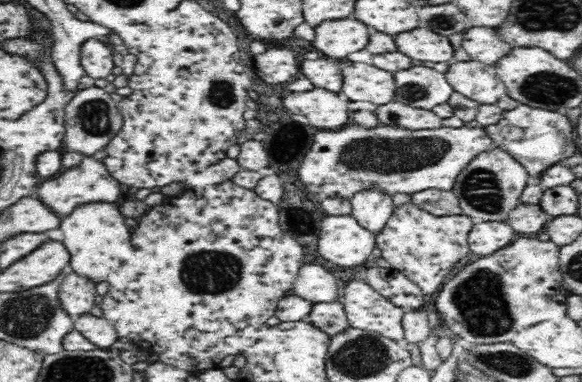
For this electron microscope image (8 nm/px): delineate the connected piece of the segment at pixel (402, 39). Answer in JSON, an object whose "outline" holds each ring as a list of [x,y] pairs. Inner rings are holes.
{"outline":[[[416,27],[408,32],[394,35],[396,48],[409,59],[422,62],[451,62],[454,48],[447,37],[429,28]]]}

